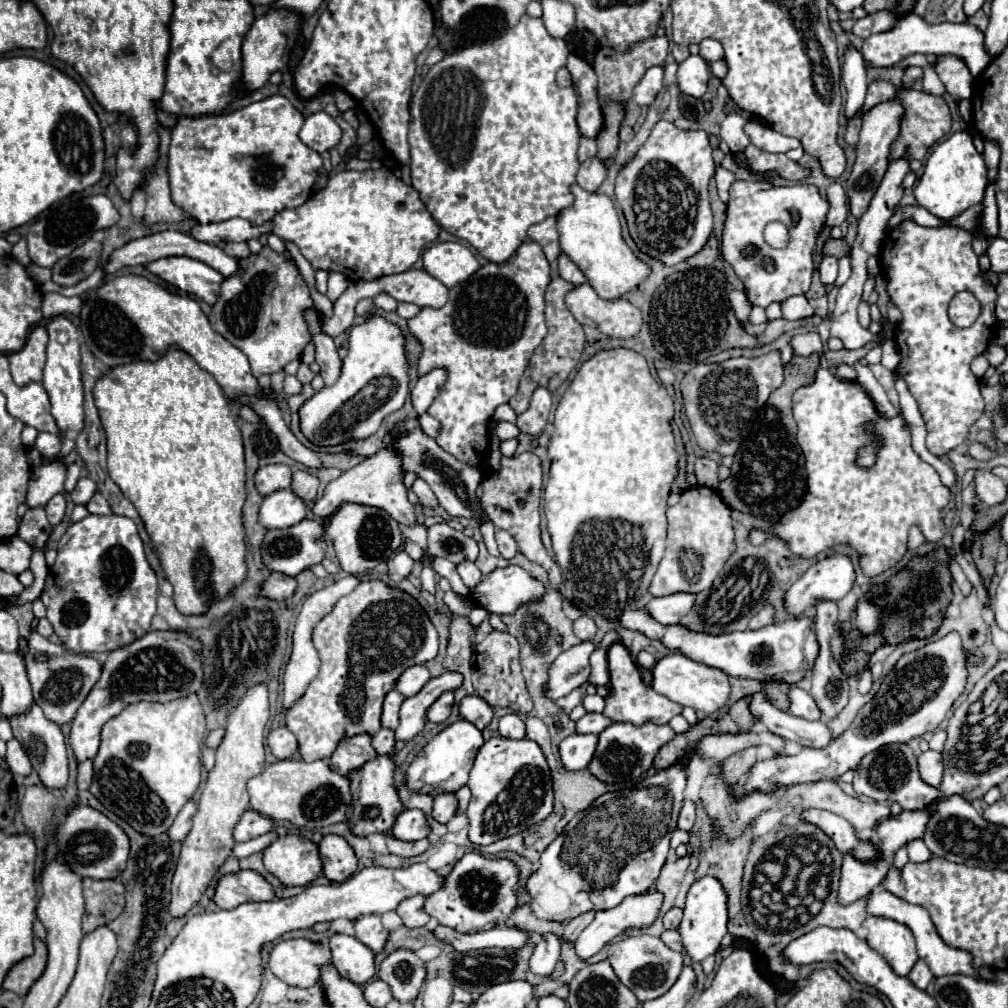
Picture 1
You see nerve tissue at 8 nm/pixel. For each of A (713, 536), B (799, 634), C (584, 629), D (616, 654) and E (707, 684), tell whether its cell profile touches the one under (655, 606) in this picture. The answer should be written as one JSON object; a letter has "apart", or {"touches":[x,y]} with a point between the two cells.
{"A":{"touches":[676,592]},"B":{"touches":[657,620]},"C":"apart","D":"apart","E":"apart"}

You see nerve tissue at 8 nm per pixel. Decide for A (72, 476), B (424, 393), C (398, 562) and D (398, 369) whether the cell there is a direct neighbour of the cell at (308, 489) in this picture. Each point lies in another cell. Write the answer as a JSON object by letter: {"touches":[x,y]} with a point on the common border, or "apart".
{"A":"apart","B":"apart","C":"apart","D":"apart"}

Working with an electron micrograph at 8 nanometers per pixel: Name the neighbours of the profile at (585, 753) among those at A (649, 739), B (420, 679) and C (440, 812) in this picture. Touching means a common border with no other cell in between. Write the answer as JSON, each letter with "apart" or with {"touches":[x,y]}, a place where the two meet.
{"A":{"touches":[593,753]},"B":"apart","C":"apart"}

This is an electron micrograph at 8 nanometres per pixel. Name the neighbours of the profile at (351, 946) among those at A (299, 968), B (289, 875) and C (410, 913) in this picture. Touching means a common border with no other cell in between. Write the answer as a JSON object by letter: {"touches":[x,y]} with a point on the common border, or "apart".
{"A":{"touches":[330,953]},"B":"apart","C":"apart"}

